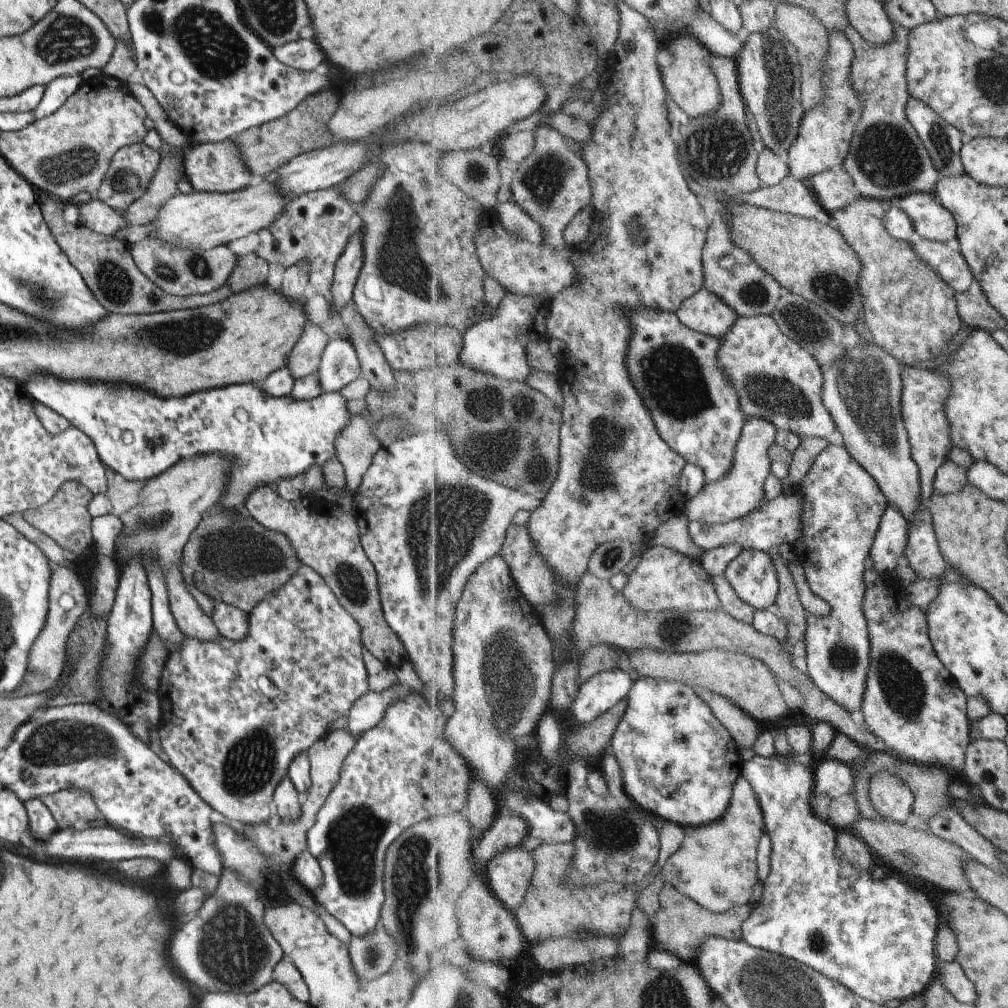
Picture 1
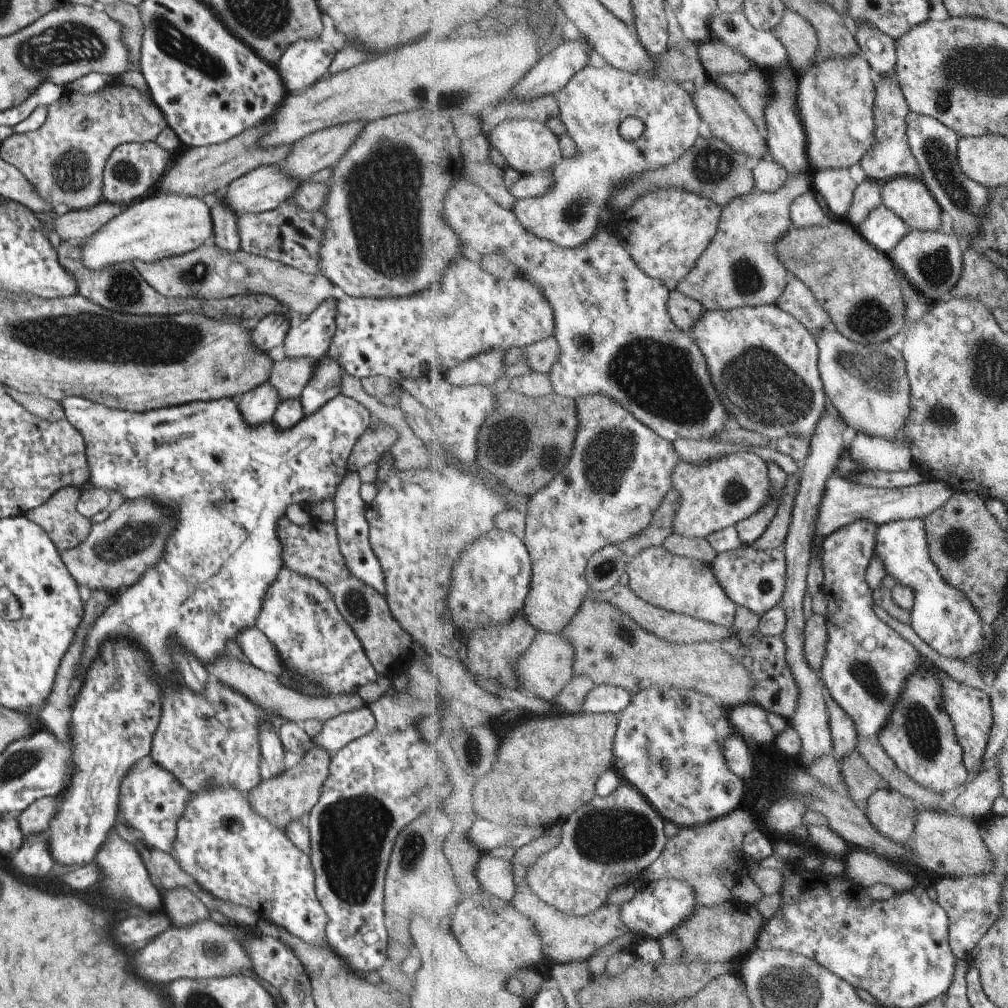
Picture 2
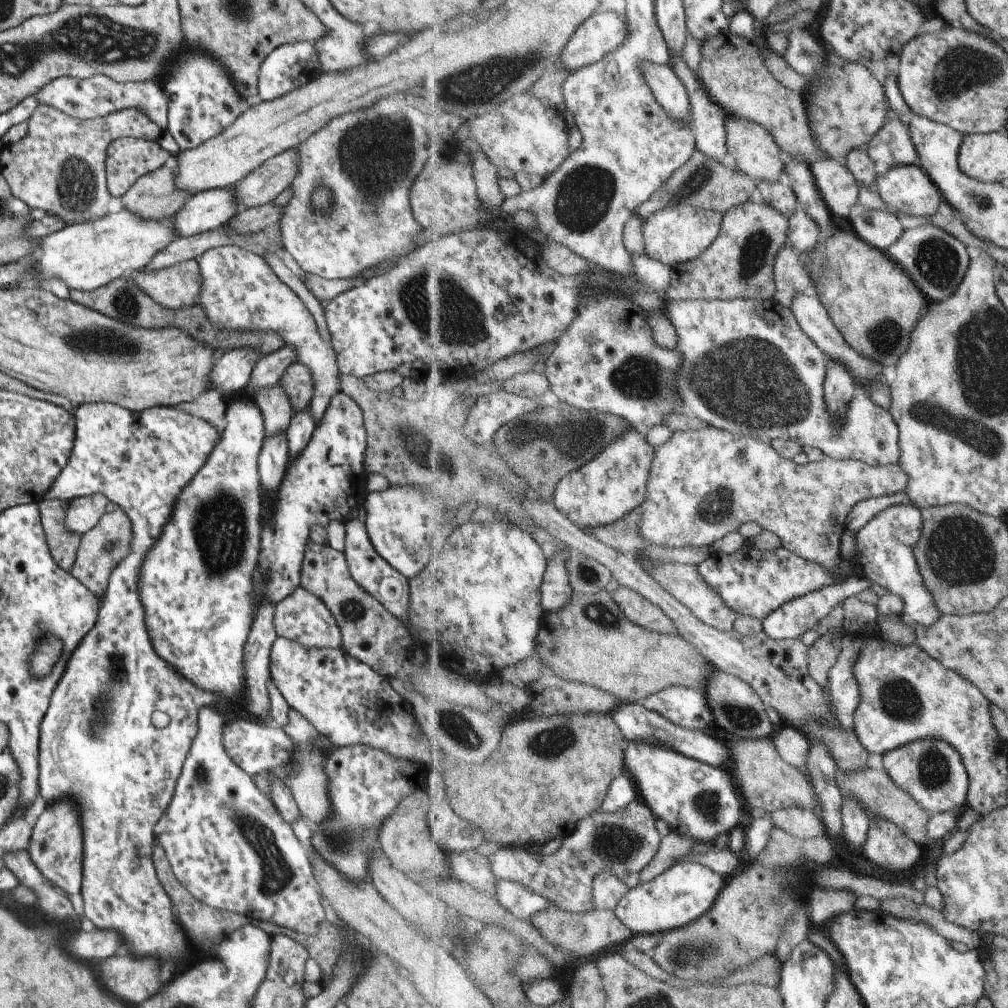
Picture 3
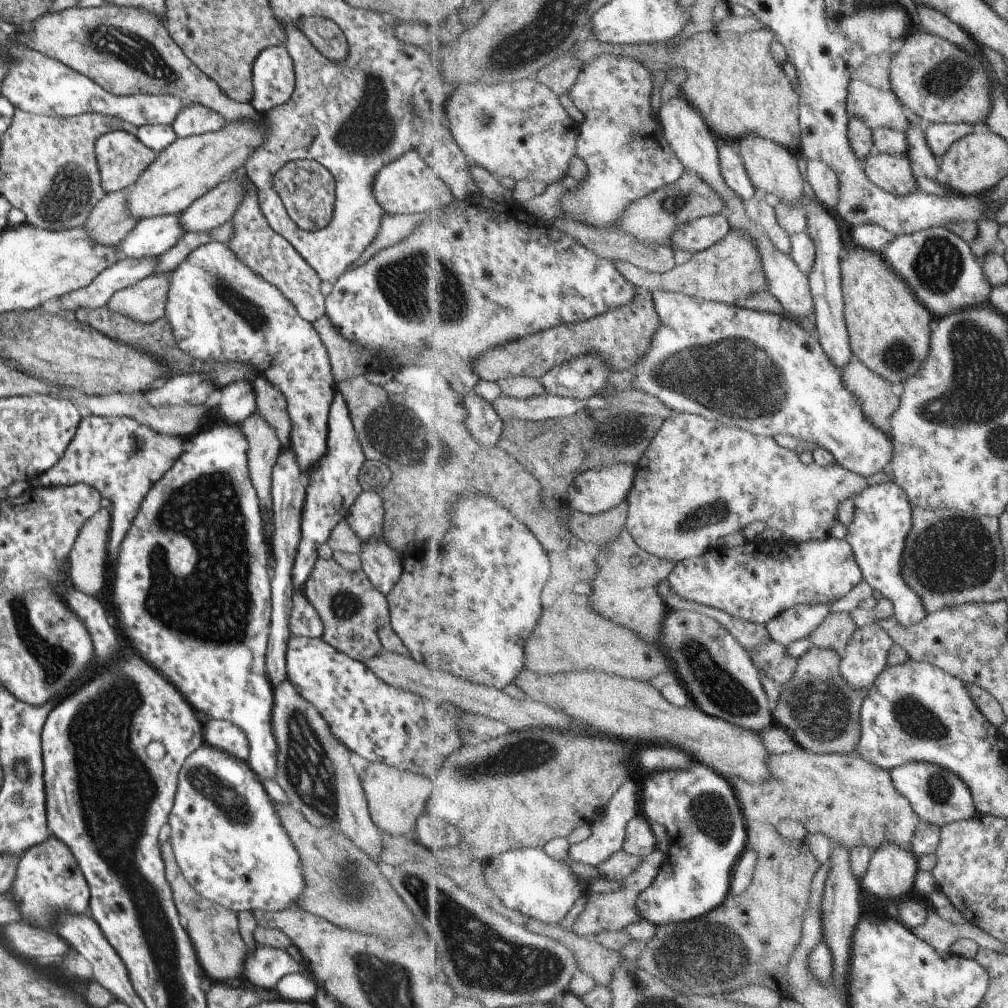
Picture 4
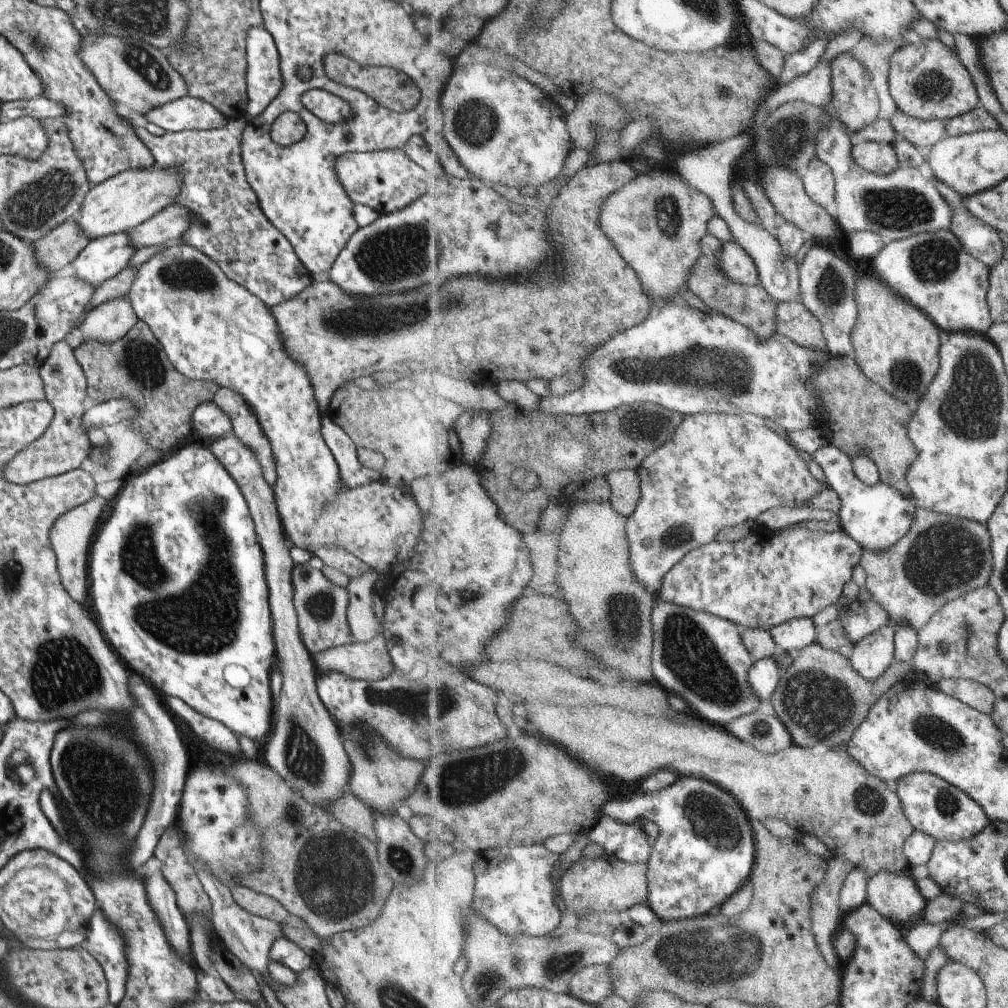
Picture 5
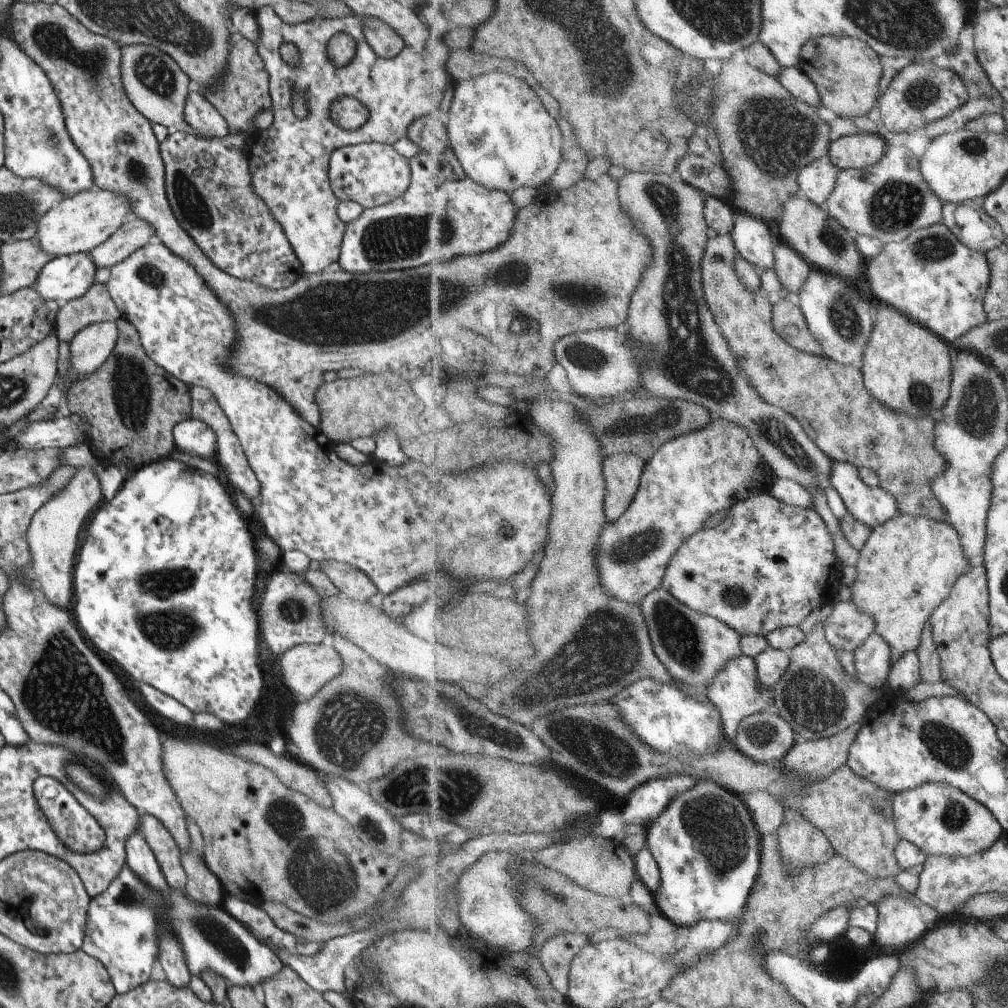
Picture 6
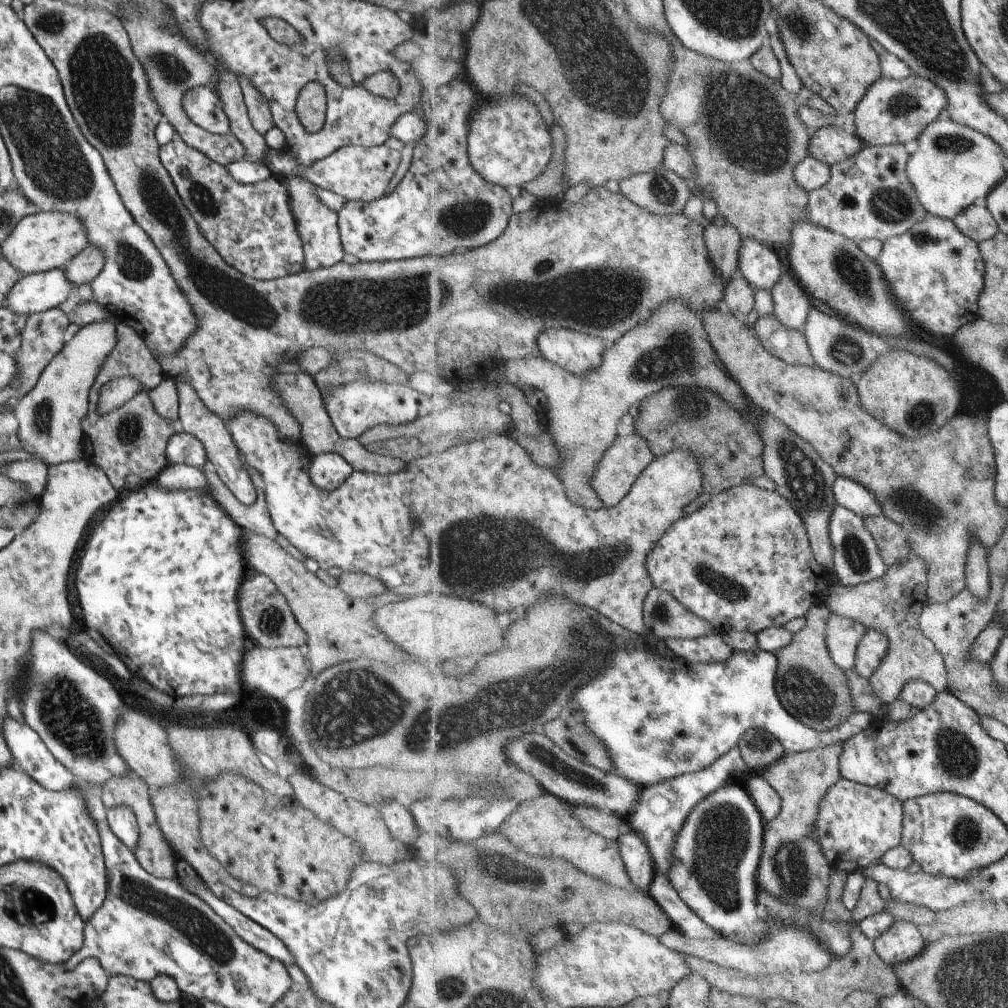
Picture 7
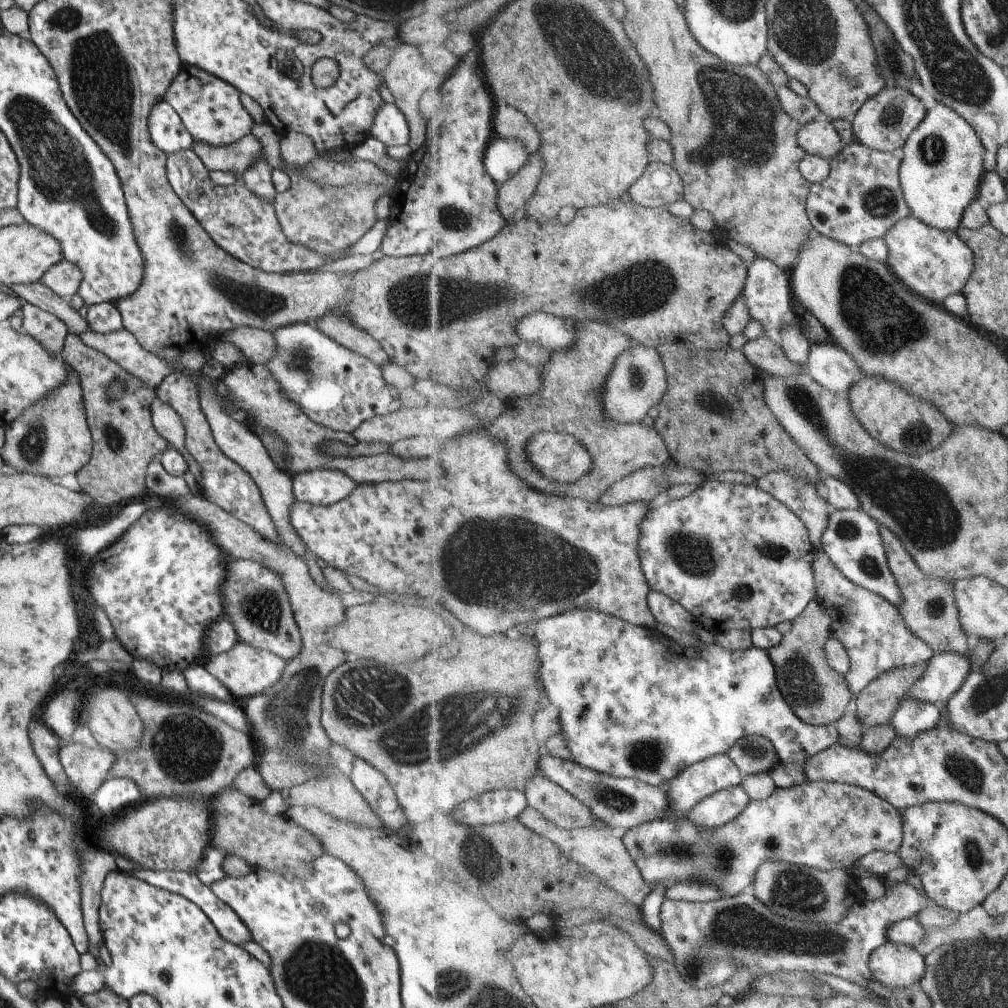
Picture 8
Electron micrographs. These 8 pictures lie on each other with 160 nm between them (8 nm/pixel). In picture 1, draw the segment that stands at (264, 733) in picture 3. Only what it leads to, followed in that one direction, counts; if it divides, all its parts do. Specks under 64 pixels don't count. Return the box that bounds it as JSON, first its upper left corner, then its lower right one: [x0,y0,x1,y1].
[343,412,546,738]

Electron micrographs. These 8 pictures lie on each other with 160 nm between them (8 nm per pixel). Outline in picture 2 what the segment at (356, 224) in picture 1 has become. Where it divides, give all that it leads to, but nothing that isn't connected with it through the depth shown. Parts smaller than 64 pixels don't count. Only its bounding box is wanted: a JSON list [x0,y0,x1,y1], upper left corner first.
[237,201,325,274]

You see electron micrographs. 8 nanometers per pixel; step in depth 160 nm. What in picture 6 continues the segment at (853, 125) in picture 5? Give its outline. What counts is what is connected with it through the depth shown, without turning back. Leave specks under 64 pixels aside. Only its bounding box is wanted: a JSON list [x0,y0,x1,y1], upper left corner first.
[799,35,883,118]

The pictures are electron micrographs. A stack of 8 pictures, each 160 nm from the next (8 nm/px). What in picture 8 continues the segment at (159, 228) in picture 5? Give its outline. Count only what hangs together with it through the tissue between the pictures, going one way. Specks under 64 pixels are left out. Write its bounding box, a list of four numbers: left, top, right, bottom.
[41,259,82,296]

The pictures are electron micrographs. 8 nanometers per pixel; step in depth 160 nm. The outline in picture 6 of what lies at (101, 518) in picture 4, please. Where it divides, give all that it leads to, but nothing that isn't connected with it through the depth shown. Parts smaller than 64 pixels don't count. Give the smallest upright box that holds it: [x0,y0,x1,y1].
[26,467,101,612]

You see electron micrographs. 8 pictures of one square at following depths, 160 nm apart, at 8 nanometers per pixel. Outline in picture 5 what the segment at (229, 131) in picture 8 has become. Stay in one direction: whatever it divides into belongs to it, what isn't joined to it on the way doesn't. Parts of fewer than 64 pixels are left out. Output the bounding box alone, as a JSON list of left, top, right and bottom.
[144,97,227,132]

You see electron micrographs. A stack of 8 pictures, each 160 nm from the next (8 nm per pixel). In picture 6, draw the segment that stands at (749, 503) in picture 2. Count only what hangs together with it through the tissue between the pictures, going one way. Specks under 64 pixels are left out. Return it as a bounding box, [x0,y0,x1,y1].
[598,419,776,605]

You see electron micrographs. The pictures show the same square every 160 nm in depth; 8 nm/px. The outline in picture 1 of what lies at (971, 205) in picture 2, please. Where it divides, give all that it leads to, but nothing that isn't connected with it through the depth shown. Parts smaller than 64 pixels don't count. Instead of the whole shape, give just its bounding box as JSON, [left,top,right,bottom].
[906,95,967,178]

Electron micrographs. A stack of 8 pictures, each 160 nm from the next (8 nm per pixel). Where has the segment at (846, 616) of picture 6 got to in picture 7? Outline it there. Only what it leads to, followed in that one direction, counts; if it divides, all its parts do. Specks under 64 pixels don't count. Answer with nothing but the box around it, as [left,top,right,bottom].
[828,614,867,672]

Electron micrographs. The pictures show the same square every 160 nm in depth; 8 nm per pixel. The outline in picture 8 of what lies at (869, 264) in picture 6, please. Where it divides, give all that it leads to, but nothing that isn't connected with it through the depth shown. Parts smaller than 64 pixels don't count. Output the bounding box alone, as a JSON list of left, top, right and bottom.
[883,214,977,304]

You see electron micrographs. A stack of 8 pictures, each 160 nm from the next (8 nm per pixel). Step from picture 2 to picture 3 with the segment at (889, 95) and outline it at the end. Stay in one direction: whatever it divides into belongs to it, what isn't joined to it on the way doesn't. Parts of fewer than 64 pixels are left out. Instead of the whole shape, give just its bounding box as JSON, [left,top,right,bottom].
[866,111,920,168]

